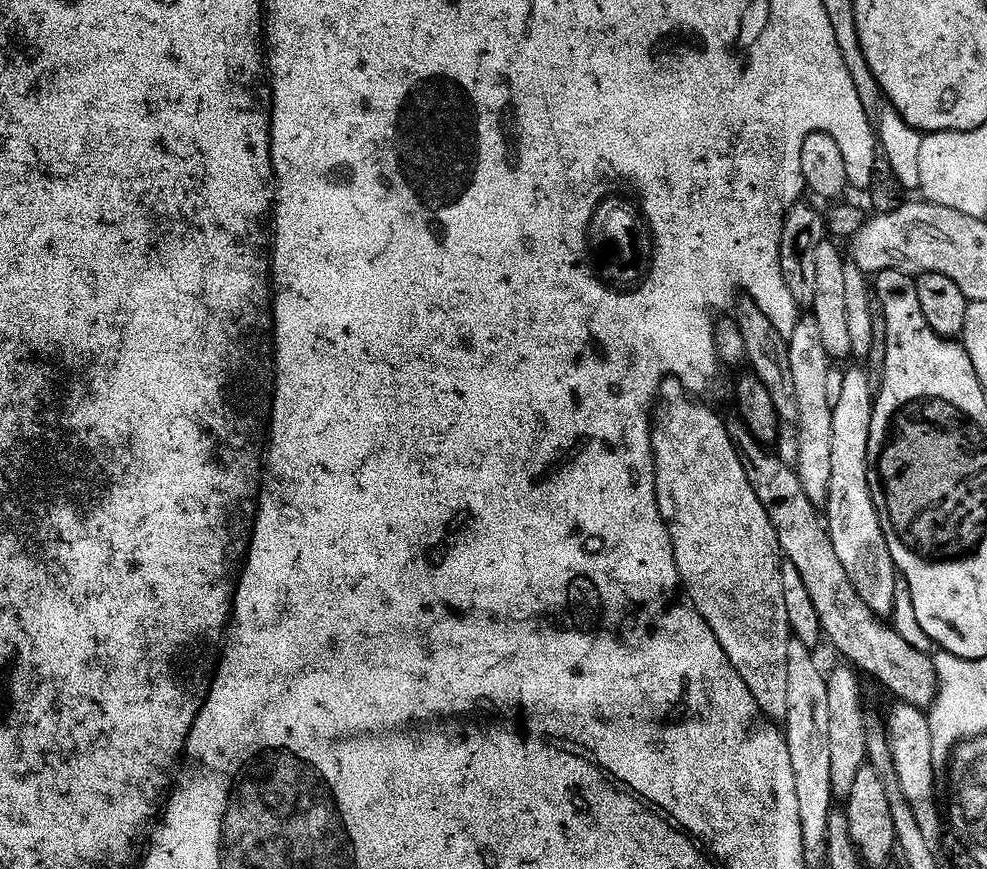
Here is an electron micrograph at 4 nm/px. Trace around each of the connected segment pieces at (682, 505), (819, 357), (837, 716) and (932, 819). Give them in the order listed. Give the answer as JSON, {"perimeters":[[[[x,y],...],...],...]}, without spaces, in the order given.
{"perimeters":[[[[665,378],[660,381],[658,389],[658,399],[654,404],[654,411],[650,416],[652,426],[652,457],[654,458],[654,474],[656,475],[656,501],[658,510],[664,519],[664,525],[668,527],[670,542],[674,550],[674,562],[680,575],[680,582],[683,591],[688,591],[687,599],[691,601],[700,616],[710,626],[714,638],[718,638],[718,646],[726,654],[730,666],[746,682],[746,690],[754,698],[754,702],[760,711],[773,722],[783,721],[786,714],[786,650],[790,639],[786,605],[783,601],[782,578],[780,577],[780,561],[782,553],[780,543],[776,537],[776,528],[772,525],[772,518],[768,516],[767,510],[763,508],[758,497],[754,494],[754,489],[747,481],[746,472],[740,461],[736,444],[732,440],[732,433],[729,426],[720,421],[720,416],[716,412],[711,412],[704,404],[699,404],[697,397],[689,393],[687,388],[680,385],[680,381],[675,378]]],[[[804,314],[799,317],[794,330],[787,333],[788,357],[790,358],[790,375],[794,381],[794,396],[798,398],[798,418],[795,420],[796,428],[796,462],[794,469],[801,480],[802,490],[806,492],[810,502],[817,506],[828,503],[828,483],[830,482],[830,438],[834,438],[834,430],[830,426],[832,421],[832,400],[830,388],[828,392],[828,364],[830,357],[826,354],[826,346],[822,346],[822,337],[818,335],[818,326],[811,315]]],[[[840,662],[837,668],[827,669],[826,672],[826,711],[830,717],[830,786],[832,795],[836,798],[846,798],[850,794],[850,785],[858,770],[867,761],[866,754],[866,719],[864,720],[864,700],[860,697],[861,677],[851,663]]],[[[905,702],[894,703],[886,719],[888,745],[892,751],[892,769],[894,777],[900,782],[899,793],[914,810],[914,822],[918,822],[918,830],[922,830],[922,838],[933,846],[942,840],[940,832],[940,808],[936,805],[936,768],[932,765],[932,747],[934,741],[928,725],[928,718],[923,708],[915,708]]]]}

